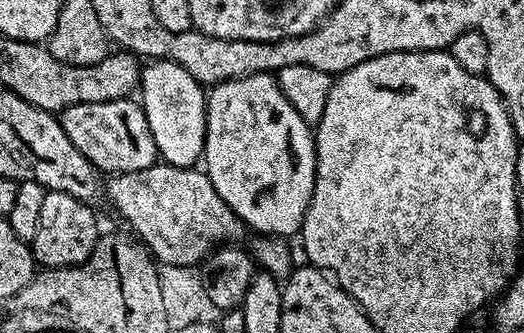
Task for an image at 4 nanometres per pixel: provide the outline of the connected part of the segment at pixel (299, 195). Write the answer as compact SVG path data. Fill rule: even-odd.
M257 73L256 75L248 75L240 79L225 81L224 83L213 86L209 90L206 99L206 152L204 154L204 172L209 177L212 187L216 187L220 199L224 199L226 206L241 219L243 226L250 228L251 225L256 231L255 234L290 239L293 233L295 236L301 230L304 219L306 218L306 212L310 206L310 200L314 194L314 176L316 175L314 134L311 126L306 125L304 119L300 119L300 115L296 115L296 107L292 107L292 103L288 103L288 99L284 99L284 91L280 91L278 78L275 74Z

